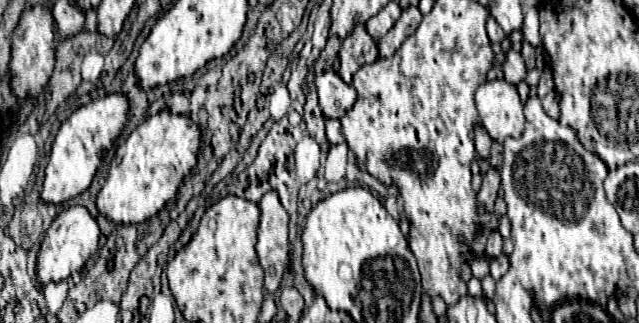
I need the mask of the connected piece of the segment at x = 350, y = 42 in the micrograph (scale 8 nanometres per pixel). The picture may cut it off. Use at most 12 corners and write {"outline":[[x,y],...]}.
{"outline":[[359,23],[343,39],[338,74],[353,73],[379,57],[377,41]]}

